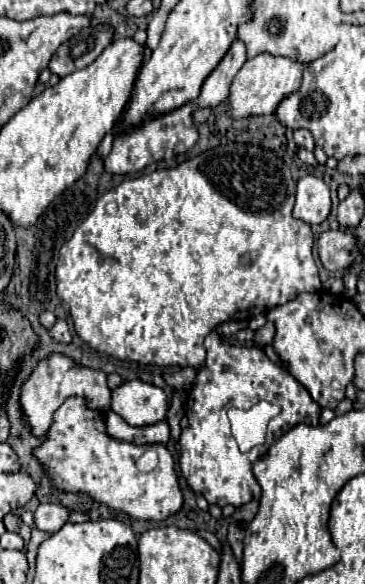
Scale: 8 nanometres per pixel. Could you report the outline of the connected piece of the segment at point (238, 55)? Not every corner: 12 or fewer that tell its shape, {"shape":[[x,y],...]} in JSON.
{"shape":[[245,45],[229,53],[203,81],[197,107],[215,109],[229,97],[235,73],[245,63]]}

